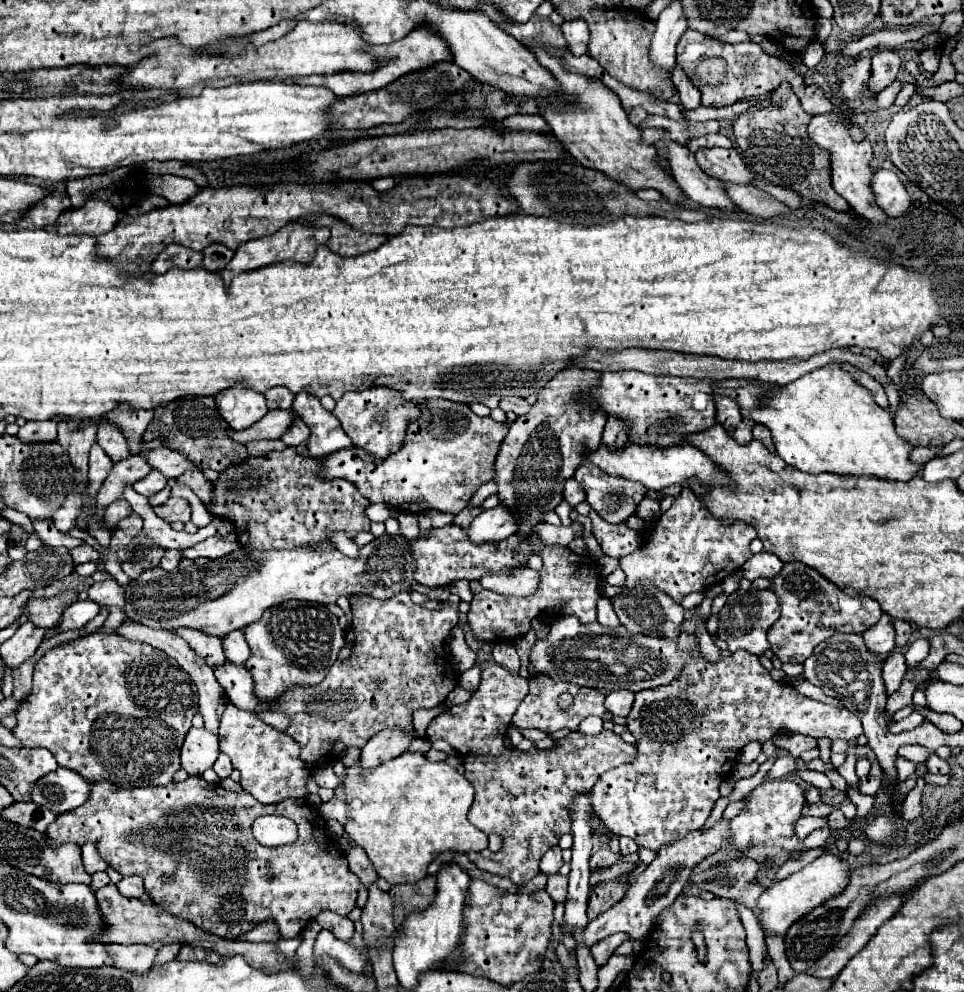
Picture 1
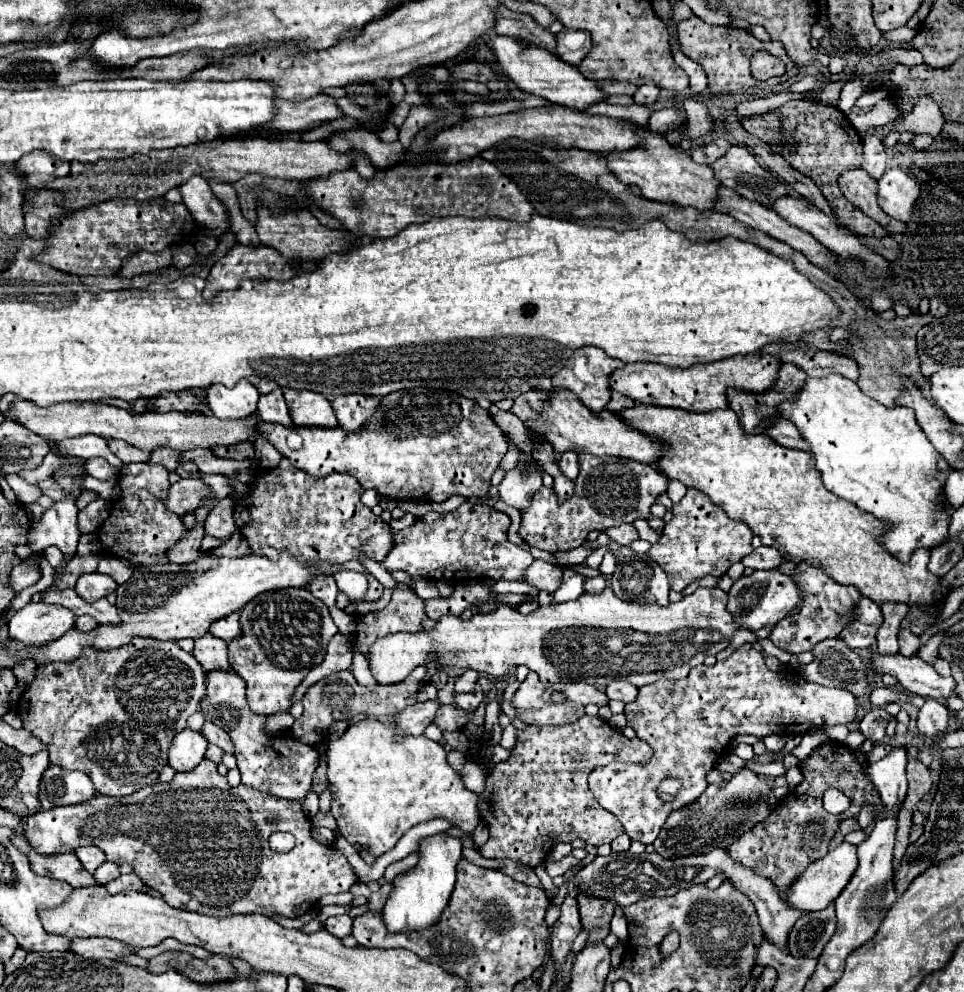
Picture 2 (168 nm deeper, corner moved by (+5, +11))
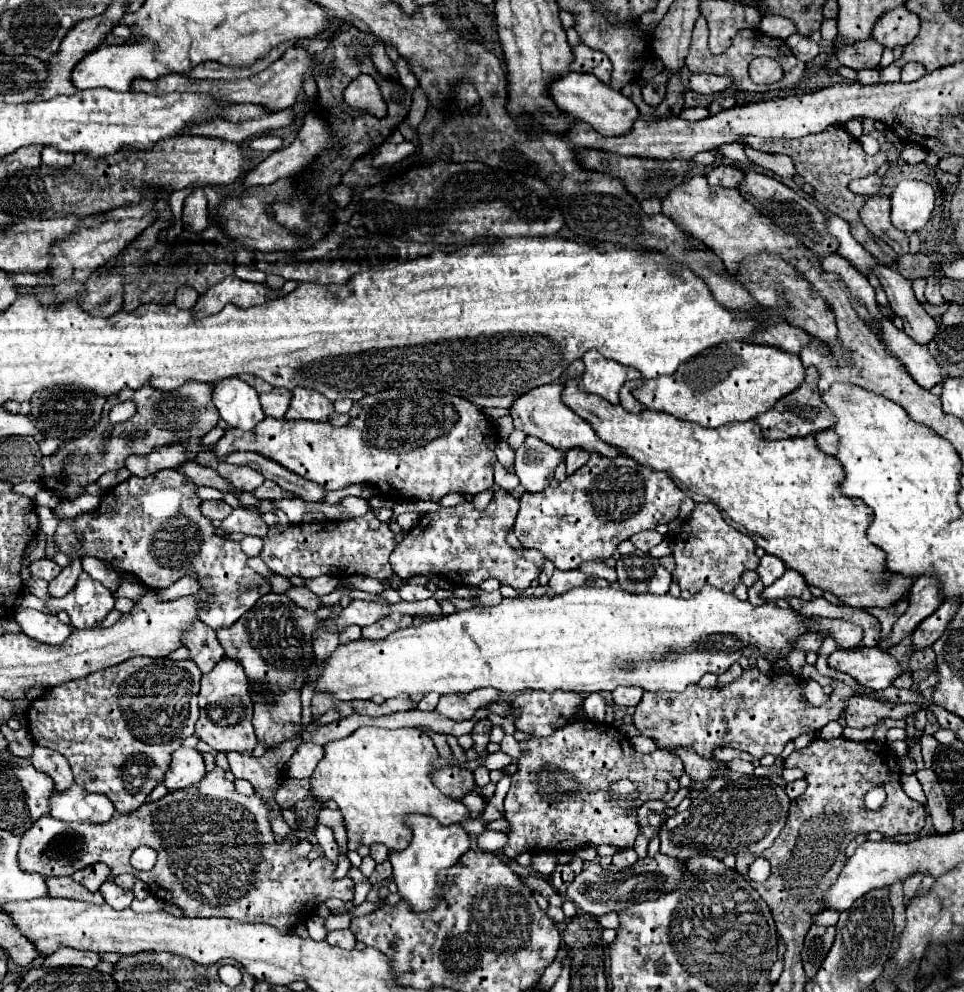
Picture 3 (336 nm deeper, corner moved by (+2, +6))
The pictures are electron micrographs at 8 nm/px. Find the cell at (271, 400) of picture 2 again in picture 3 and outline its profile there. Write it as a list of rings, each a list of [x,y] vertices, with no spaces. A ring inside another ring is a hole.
[[[274,387],[270,393],[260,395],[260,403],[262,403],[262,409],[268,417],[282,419],[288,405],[290,405],[290,397],[292,397],[292,391],[284,389],[284,387]]]

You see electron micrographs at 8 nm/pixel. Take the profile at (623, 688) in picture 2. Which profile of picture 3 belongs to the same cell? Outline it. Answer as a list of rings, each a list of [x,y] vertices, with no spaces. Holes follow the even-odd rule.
[[[618,687],[612,697],[614,697],[614,703],[618,707],[634,707],[640,703],[642,699],[642,689],[640,687]]]

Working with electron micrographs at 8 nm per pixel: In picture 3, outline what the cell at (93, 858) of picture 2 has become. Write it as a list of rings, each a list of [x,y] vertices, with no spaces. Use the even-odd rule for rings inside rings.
[[[96,863],[96,865],[90,865],[90,867],[86,867],[86,869],[76,871],[72,877],[74,877],[74,881],[78,881],[80,885],[84,885],[88,891],[98,891],[100,885],[102,885],[104,881],[108,881],[110,869],[108,869],[104,863]]]

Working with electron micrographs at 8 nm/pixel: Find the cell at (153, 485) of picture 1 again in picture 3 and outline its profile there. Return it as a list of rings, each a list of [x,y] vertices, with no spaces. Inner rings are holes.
[[[164,469],[146,479],[132,475],[128,481],[122,481],[120,485],[108,489],[102,495],[102,501],[96,511],[80,513],[70,523],[60,521],[52,541],[56,543],[58,551],[64,555],[70,555],[70,545],[72,545],[78,557],[94,557],[110,563],[112,569],[118,573],[136,575],[148,589],[164,589],[164,583],[176,583],[180,577],[194,575],[204,591],[214,593],[214,597],[200,603],[198,619],[210,625],[212,629],[220,629],[236,623],[262,597],[262,593],[270,593],[272,587],[266,577],[258,575],[246,565],[248,557],[240,549],[238,541],[214,533],[214,525],[208,517],[202,515],[200,505],[202,499],[196,495],[196,485],[176,469]]]

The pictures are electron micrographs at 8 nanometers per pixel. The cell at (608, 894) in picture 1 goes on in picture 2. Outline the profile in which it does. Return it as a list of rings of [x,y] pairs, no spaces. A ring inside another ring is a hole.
[[[577,896],[583,928],[589,930],[589,942],[599,942],[609,934],[609,922],[617,904],[613,900],[597,900],[595,896]]]

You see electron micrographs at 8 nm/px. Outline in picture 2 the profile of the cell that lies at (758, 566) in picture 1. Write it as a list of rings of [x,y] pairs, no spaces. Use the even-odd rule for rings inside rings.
[[[759,546],[751,554],[747,554],[741,562],[753,570],[773,570],[781,564],[781,554],[771,546]]]

